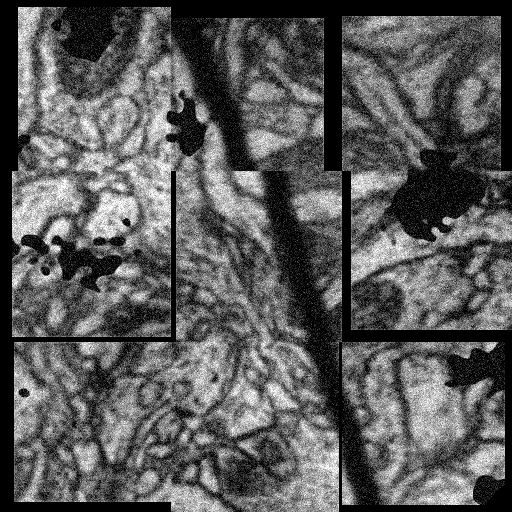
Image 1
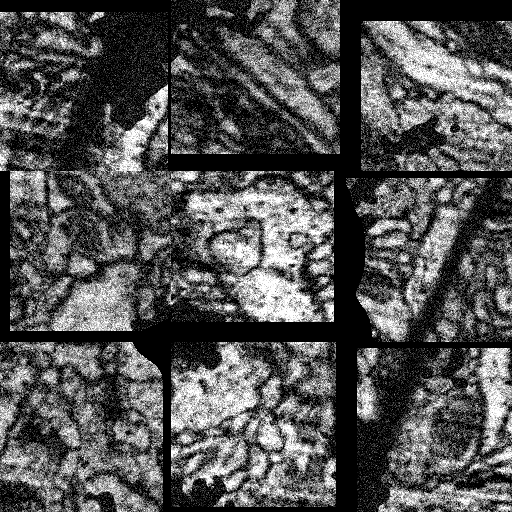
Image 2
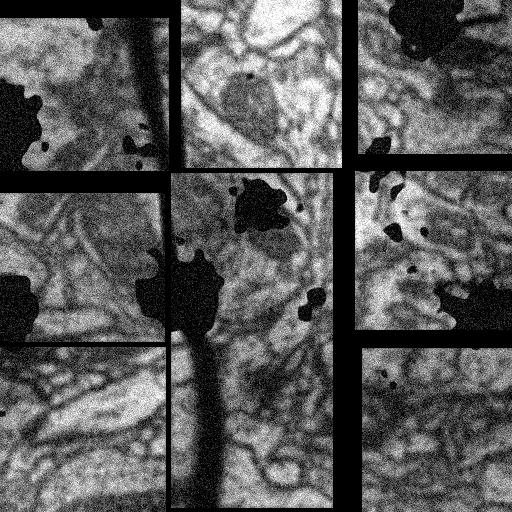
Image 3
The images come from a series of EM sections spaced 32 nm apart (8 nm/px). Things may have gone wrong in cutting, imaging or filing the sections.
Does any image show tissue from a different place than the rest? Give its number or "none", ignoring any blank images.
none

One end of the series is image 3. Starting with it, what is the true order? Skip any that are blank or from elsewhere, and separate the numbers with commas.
3, 2, 1

